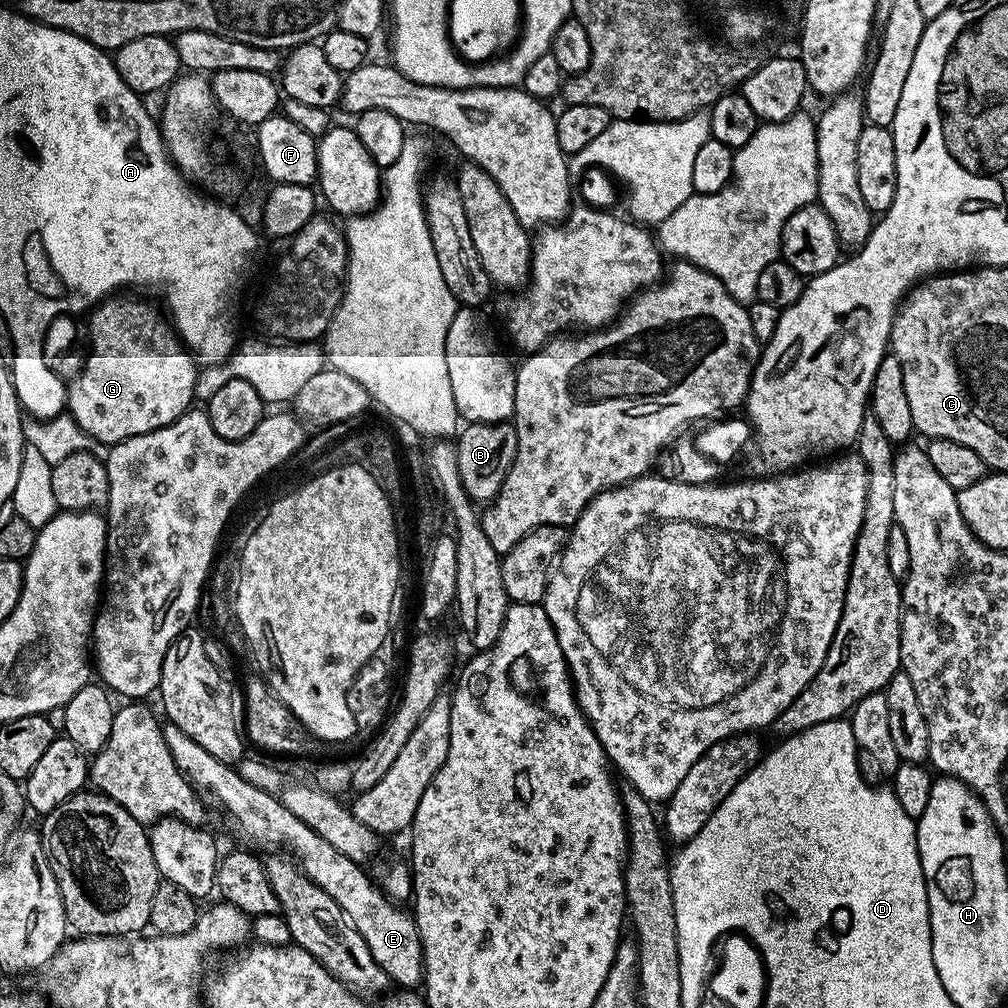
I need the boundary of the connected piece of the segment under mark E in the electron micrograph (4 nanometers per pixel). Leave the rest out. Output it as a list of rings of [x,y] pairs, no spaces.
[[[165,723],[163,729],[166,746],[170,746],[170,754],[180,768],[181,774],[187,776],[201,793],[209,792],[228,811],[229,818],[244,835],[244,840],[248,843],[245,845],[256,850],[284,850],[284,847],[288,847],[287,851],[302,871],[314,883],[322,886],[322,890],[326,890],[326,894],[330,894],[334,902],[338,902],[354,930],[358,930],[366,946],[370,946],[374,962],[382,966],[389,981],[404,990],[415,989],[421,983],[424,974],[424,949],[420,946],[415,915],[389,899],[383,887],[376,885],[375,888],[361,865],[346,858],[346,854],[341,854],[339,850],[334,850],[334,846],[330,846],[326,838],[310,830],[310,826],[306,826],[302,818],[294,818],[294,814],[290,814],[290,810],[286,810],[286,806],[282,806],[278,798],[266,794],[266,790],[258,790],[258,786],[250,786],[250,782],[246,782],[246,778],[242,778],[240,771],[233,765],[224,764],[218,758],[214,758],[214,754],[202,750],[202,746],[198,746],[194,738],[178,730],[178,726]]]

